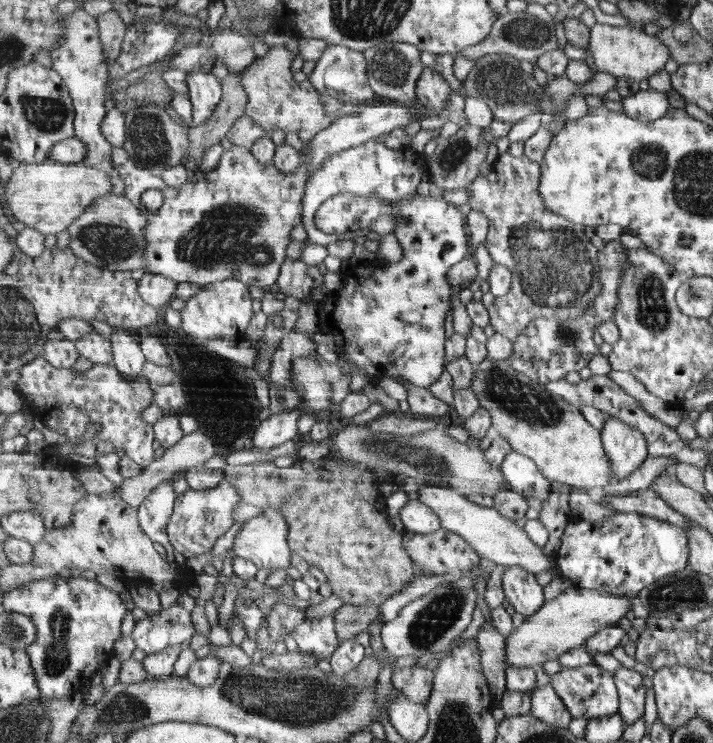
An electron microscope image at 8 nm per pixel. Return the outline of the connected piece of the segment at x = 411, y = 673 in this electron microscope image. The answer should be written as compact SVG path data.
M415 665L403 669L393 668L391 680L393 686L413 702L427 704L434 687L434 671L429 672Z

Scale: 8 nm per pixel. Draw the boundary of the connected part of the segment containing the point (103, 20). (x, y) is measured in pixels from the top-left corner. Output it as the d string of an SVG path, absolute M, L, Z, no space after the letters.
M113 10L97 15L95 20L97 20L97 26L100 27L102 46L108 58L108 66L112 66L121 55L129 26Z

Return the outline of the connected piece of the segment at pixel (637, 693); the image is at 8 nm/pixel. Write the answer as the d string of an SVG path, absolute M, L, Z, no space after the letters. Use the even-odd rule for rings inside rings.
M621 666L613 675L620 696L619 714L626 724L635 724L645 714L645 694L643 675Z

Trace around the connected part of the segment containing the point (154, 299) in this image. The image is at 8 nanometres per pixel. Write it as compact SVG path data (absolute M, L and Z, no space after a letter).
M145 272L138 281L141 298L155 309L176 298L178 283L159 273Z

